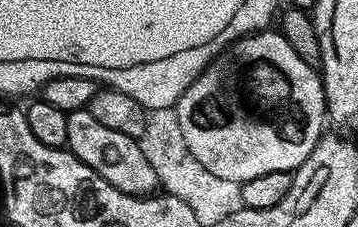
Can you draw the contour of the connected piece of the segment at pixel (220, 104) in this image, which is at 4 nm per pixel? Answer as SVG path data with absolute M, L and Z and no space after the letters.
M276 29L246 35L224 48L182 93L175 111L186 146L199 164L215 176L238 184L262 177L262 173L295 172L326 131L324 84L318 71L306 65Z

